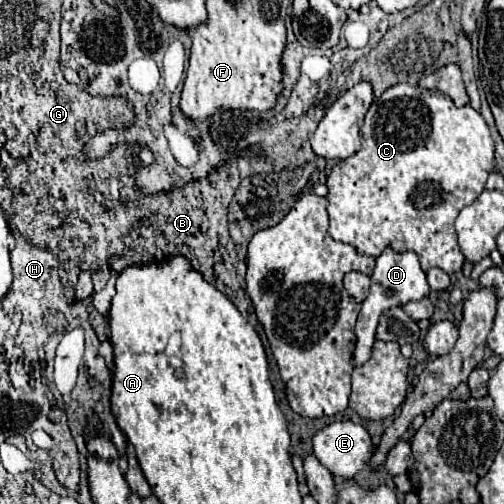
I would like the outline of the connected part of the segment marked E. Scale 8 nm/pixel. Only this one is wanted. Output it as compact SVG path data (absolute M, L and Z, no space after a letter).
M334 421L324 425L312 435L312 455L334 475L342 479L352 479L360 469L368 465L368 455L372 449L372 439L362 425L352 421Z

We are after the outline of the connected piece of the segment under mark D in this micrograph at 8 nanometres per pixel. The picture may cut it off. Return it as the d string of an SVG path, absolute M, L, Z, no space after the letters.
M386 247L378 257L376 257L376 267L372 271L372 287L370 287L370 295L366 297L366 301L360 307L360 315L356 321L356 349L354 349L354 365L362 365L368 357L370 357L370 349L376 341L376 327L378 327L378 317L388 311L390 307L398 307L404 305L408 301L420 301L422 297L426 297L430 293L428 281L426 281L426 273L420 267L420 261L416 257L416 253L406 251L406 253L398 253L390 247Z

